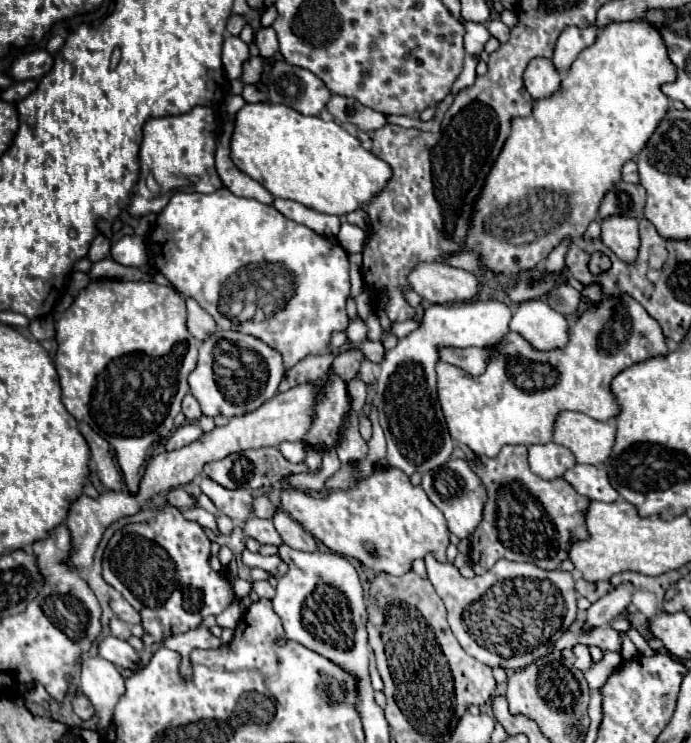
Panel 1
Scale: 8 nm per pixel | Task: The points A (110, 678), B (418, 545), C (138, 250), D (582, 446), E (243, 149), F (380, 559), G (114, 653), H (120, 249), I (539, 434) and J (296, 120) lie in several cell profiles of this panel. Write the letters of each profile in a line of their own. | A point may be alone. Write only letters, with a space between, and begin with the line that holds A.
A
B F
C H
D
E J
G
I

